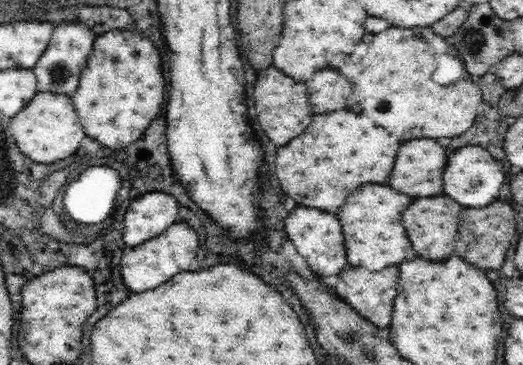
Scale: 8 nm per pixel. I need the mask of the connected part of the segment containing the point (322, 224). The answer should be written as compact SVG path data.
M298 207L296 213L292 213L292 217L286 219L286 233L288 233L297 252L306 258L306 263L314 275L320 277L338 275L348 265L344 237L342 237L342 225L334 213Z

